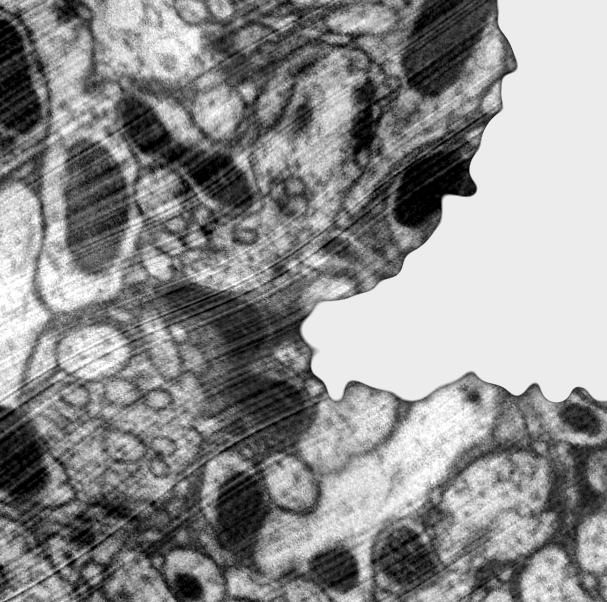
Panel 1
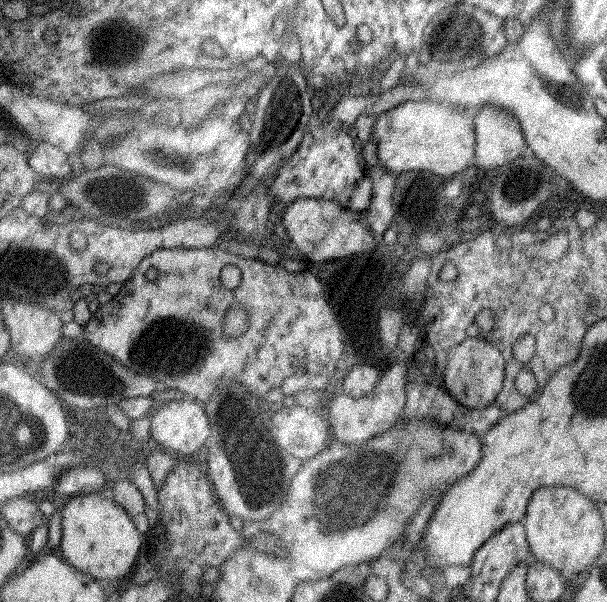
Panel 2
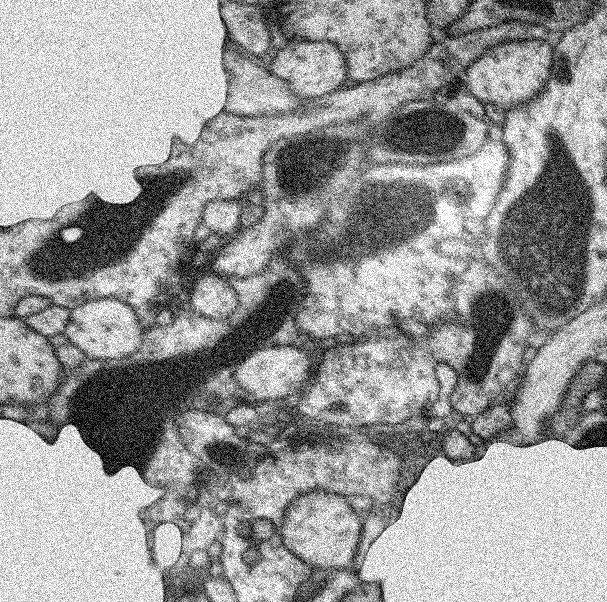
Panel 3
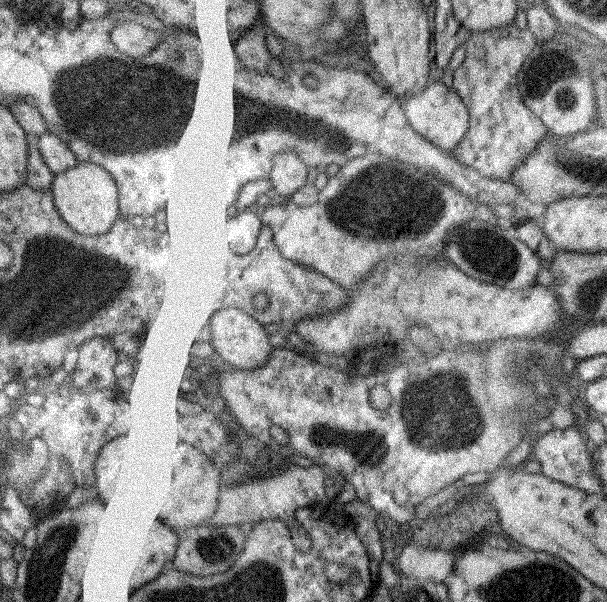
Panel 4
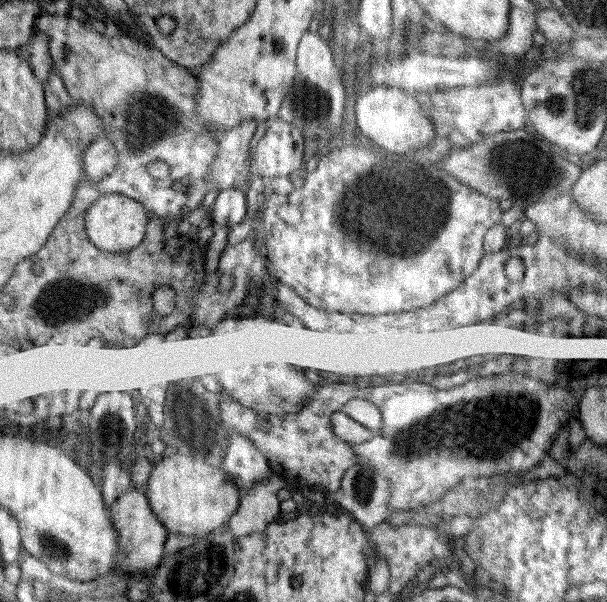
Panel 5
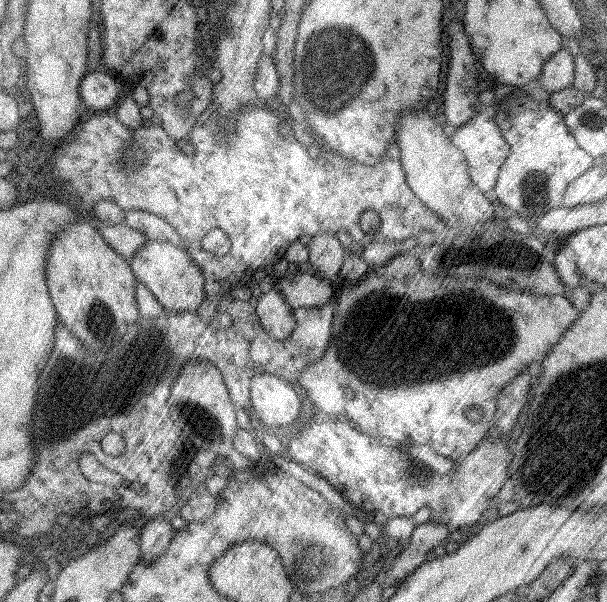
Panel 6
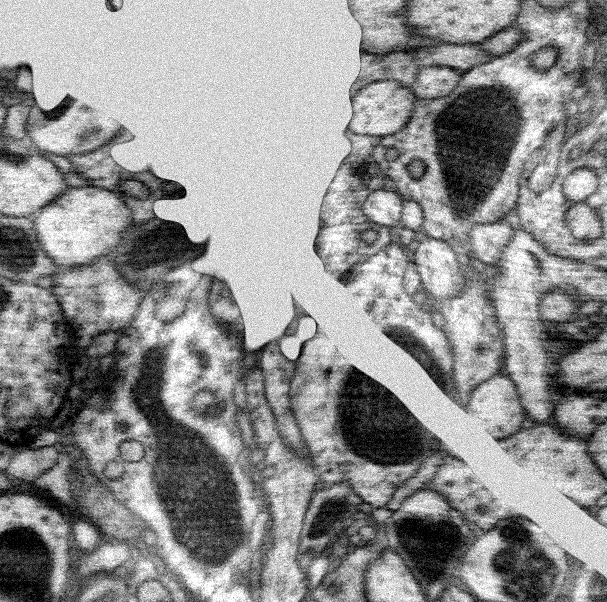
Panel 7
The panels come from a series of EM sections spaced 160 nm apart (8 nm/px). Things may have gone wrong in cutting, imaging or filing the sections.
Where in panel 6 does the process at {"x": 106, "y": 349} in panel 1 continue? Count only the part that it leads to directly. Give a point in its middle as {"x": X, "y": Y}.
{"x": 176, "y": 281}

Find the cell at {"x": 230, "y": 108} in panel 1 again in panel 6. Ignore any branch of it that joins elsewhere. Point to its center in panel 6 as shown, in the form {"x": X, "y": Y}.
{"x": 480, "y": 139}

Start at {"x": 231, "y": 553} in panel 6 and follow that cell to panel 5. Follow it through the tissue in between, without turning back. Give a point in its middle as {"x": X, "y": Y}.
{"x": 195, "y": 500}

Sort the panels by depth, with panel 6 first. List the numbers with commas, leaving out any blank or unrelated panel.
6, 3, 4, 7, 5, 2, 1

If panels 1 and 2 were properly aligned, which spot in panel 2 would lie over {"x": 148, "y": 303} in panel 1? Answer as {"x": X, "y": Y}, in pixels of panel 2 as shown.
{"x": 394, "y": 367}

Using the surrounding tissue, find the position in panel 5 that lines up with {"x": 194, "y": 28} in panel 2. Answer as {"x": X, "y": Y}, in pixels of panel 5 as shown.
{"x": 476, "y": 556}

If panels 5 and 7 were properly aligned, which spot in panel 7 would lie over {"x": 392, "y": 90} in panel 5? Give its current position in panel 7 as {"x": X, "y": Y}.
{"x": 518, "y": 401}

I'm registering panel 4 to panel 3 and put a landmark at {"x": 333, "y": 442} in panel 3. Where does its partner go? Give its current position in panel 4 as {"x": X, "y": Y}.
{"x": 215, "y": 427}

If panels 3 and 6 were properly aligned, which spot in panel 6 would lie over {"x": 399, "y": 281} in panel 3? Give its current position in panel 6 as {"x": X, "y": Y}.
{"x": 438, "y": 397}

